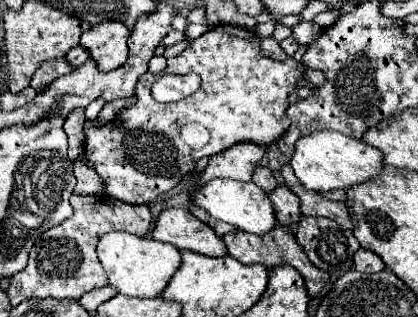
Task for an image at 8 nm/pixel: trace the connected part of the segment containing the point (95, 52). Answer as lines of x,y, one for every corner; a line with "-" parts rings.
103,22
81,36
81,46
89,52
101,72
109,72
127,60
129,36
131,32
123,28
123,24

